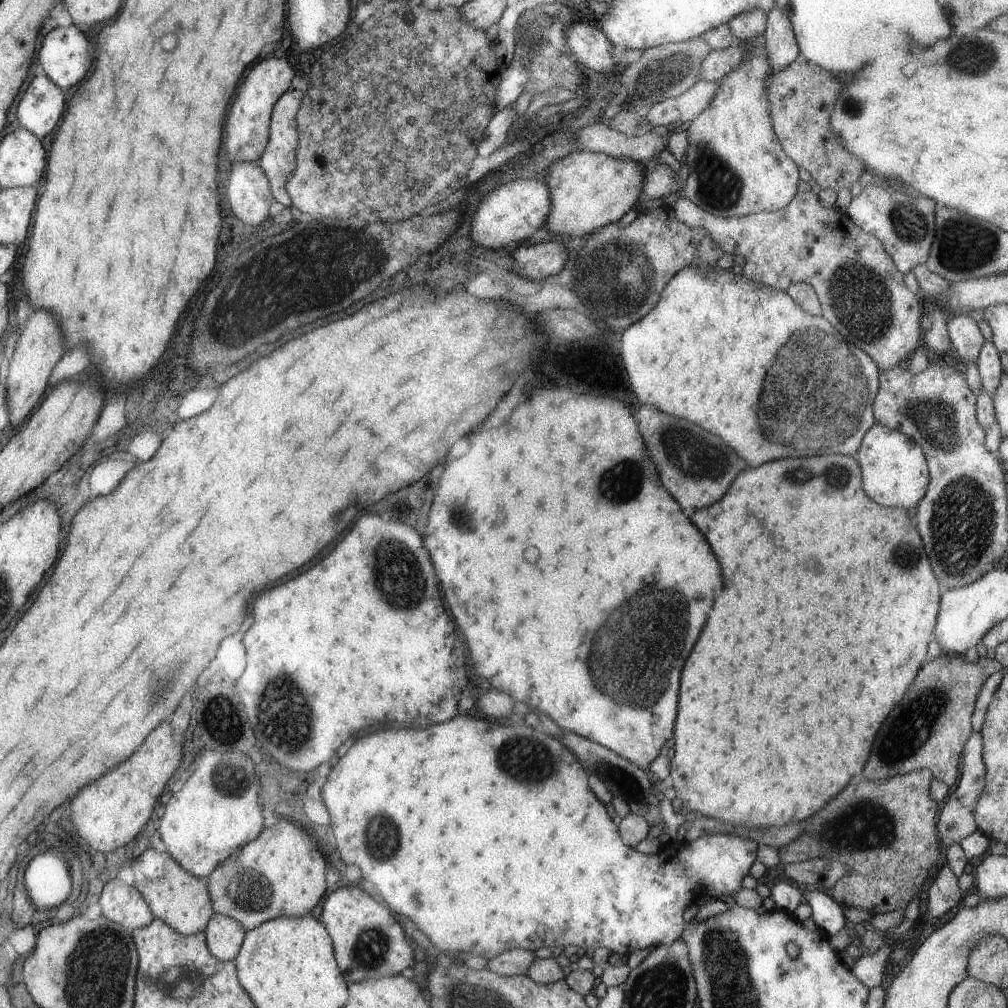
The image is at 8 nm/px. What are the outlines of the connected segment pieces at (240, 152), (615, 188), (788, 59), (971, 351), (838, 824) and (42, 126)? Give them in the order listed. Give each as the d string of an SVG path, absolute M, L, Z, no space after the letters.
M266 58L252 66L244 82L240 86L240 92L232 104L232 110L228 114L226 122L226 150L234 161L257 161L264 154L269 143L270 121L273 106L278 99L290 90L290 81L294 78L294 66L290 64L288 58Z
M572 151L548 167L544 182L549 190L551 209L543 228L560 236L581 237L620 220L630 209L638 207L645 172L640 171L634 161L592 151Z
M774 5L767 12L767 27L762 34L771 65L782 68L801 58L801 52L789 15Z
M952 314L947 318L948 336L954 352L958 354L960 362L977 363L980 351L985 343L984 336L976 321L970 315Z
M918 769L878 781L868 780L863 774L854 775L833 799L828 799L816 813L802 822L805 829L801 836L777 849L780 862L790 864L810 859L841 862L847 869L847 875L836 881L830 894L842 908L862 909L873 915L904 911L911 899L920 893L942 847L937 832L937 818L942 804L930 796L932 779L933 774L928 769Z
M37 72L18 105L17 117L21 126L41 140L52 134L66 108L64 94L65 90L45 72Z

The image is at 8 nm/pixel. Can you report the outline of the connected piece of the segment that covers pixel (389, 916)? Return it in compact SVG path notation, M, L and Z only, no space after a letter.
M346 886L332 892L324 902L320 921L332 937L334 954L347 983L400 974L404 968L414 966L412 946L394 920L393 911L364 888Z

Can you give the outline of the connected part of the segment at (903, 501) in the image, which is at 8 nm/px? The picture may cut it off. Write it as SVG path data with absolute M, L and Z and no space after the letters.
M874 423L864 435L856 459L861 466L865 493L885 507L916 506L931 481L924 451L903 432Z

